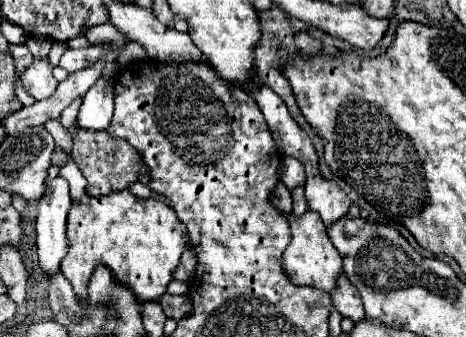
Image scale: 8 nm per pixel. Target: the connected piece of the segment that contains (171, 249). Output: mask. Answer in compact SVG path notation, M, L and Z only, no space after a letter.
M74 162L62 166L60 176L68 180L72 198L68 212L70 250L62 260L60 270L72 284L78 302L86 302L88 280L96 266L106 266L116 282L130 288L140 302L158 300L166 292L190 240L186 226L178 220L176 212L158 200L138 200L130 190L92 198L84 192L86 180Z

